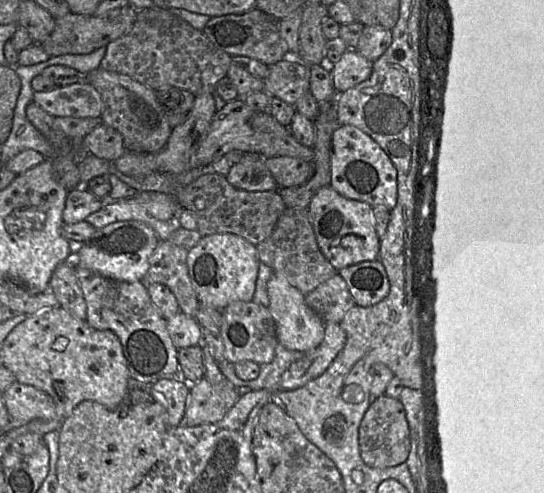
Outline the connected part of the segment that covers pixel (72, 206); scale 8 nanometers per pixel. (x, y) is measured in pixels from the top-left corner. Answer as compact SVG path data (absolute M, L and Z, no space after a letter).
M84 186L68 192L62 218L64 224L73 224L85 220L90 214L104 205L101 198L96 197Z

